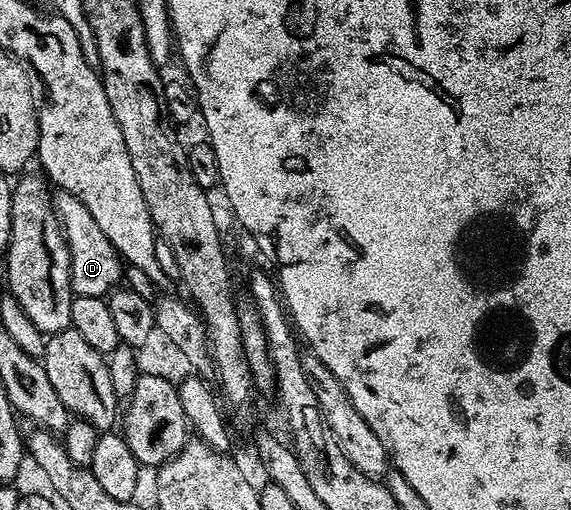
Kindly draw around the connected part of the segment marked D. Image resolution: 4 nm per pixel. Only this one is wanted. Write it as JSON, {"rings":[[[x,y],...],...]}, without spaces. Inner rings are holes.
{"rings":[[[57,190],[52,197],[52,208],[60,222],[60,228],[64,230],[66,245],[70,249],[70,285],[73,296],[105,298],[112,294],[117,287],[121,286],[126,275],[126,267],[120,255],[110,245],[106,233],[98,229],[94,217],[90,217],[86,205],[78,201],[70,193]]]}

